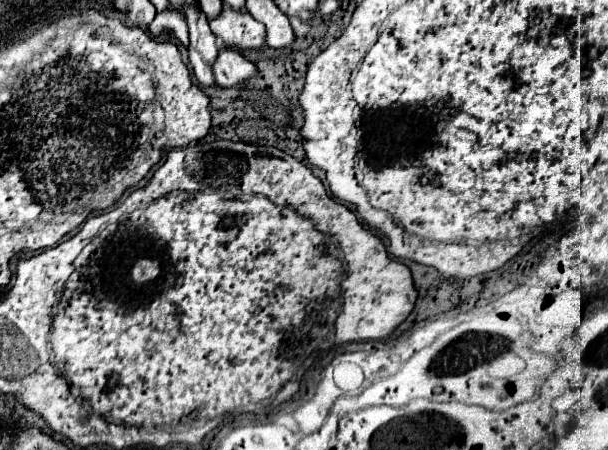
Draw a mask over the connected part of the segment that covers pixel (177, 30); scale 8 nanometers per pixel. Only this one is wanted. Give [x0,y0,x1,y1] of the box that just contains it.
[149,9,187,47]

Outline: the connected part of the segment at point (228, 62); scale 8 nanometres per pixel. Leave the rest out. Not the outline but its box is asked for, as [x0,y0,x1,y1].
[213,49,259,87]

